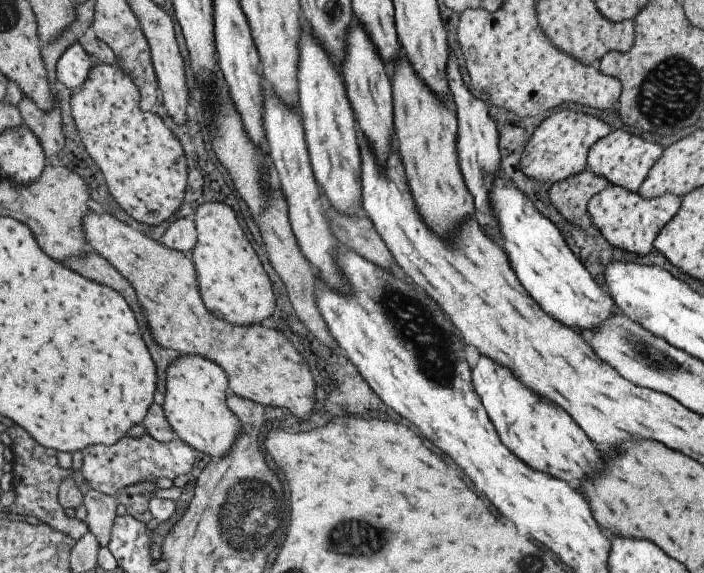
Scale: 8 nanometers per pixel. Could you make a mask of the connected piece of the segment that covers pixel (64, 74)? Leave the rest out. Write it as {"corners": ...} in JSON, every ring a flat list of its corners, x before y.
{"corners":[[75,41,57,59,56,80,74,92,84,83,92,64,93,59]]}

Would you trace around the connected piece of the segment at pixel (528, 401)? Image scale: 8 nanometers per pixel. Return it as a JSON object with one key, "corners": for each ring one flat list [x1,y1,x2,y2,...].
{"corners":[[481,356,475,367,470,370,470,377,474,391,499,440,507,446,509,452,529,465,529,468,545,472,567,484,583,482,585,478,589,480,589,476,601,470,601,454,591,446,581,428,577,428,577,424,569,420,569,416,561,408,553,406,545,398,539,398,537,394,529,392,523,384,519,384,507,368,501,368,489,358]]}

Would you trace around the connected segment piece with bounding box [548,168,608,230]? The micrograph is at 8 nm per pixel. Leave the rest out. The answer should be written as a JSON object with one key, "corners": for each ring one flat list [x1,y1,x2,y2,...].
{"corners":[[589,169,548,186,551,206,573,226,589,228,590,216,586,211,589,199,607,186,606,179,595,176]]}

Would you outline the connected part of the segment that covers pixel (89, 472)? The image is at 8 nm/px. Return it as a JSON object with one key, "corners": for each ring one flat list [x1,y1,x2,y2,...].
{"corners":[[147,433,130,437,123,435,112,445,89,445,81,451,81,476,91,489,115,495,121,489,140,481,168,478,193,474,195,470,196,450,185,444,181,439,173,439,162,443,151,438]]}

